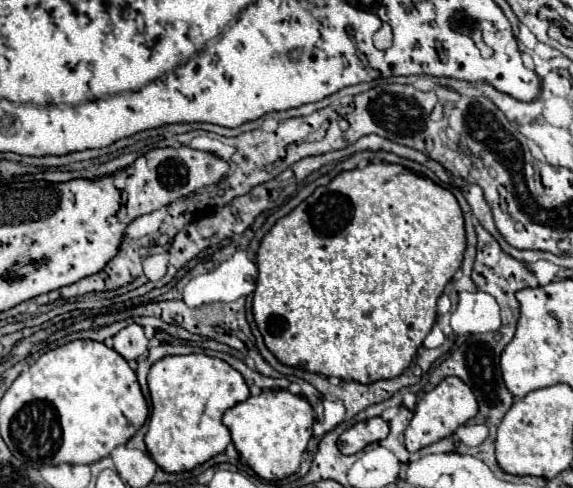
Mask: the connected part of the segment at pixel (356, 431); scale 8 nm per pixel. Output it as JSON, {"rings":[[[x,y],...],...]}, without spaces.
{"rings":[[[375,416],[371,420],[365,420],[365,422],[359,422],[359,424],[347,428],[339,436],[337,446],[343,454],[357,454],[365,446],[383,440],[387,434],[389,434],[389,424],[381,416]]]}

